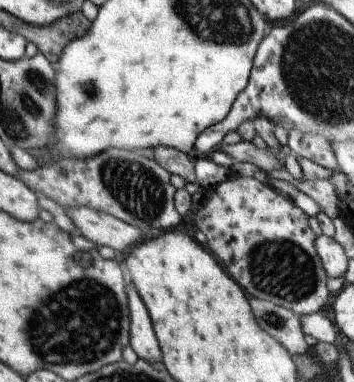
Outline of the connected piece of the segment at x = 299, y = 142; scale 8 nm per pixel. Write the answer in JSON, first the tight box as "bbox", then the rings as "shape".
{"bbox":[286,129,337,171],"shape":[[[295,129],[287,131],[286,145],[291,152],[295,153],[296,158],[306,158],[321,168],[337,171],[337,163],[329,143],[329,138],[319,134],[299,133]]]}

